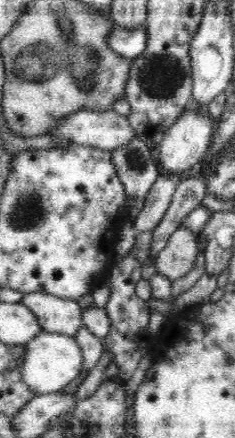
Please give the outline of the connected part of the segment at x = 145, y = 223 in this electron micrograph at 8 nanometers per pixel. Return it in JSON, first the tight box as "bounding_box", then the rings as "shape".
{"bounding_box":[132,172,180,232],"shape":[[[165,172],[161,174],[147,196],[144,199],[144,206],[137,218],[132,220],[134,232],[152,232],[165,216],[165,212],[171,204],[173,193],[180,184],[179,177],[173,177]]]}

